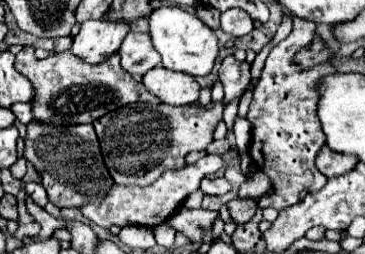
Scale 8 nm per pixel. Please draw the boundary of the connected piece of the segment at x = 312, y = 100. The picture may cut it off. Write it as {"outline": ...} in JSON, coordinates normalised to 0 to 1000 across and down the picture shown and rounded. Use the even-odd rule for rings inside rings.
{"outline":[[[803,71],[803,126],[732,220],[710,331],[693,362],[677,449],[677,472],[688,480],[682,614],[710,669],[737,693],[748,748],[704,787],[715,819],[748,811],[753,827],[775,827],[819,795],[819,756],[868,756],[896,717],[890,685],[879,685],[863,654],[868,591],[890,567],[890,528],[866,441],[874,370],[863,370],[863,331],[874,307],[921,283],[918,244],[885,244],[836,276],[803,236],[825,189],[852,173],[863,110],[860,87]]]}

